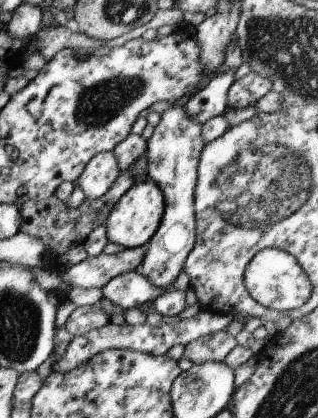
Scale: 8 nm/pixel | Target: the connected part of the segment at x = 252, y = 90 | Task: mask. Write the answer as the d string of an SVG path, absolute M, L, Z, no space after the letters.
M248 72L236 79L228 88L226 95L226 111L229 109L242 109L254 105L258 99L264 97L271 90L271 83L263 75Z

